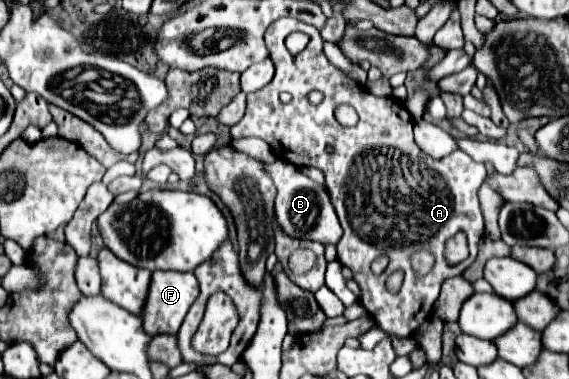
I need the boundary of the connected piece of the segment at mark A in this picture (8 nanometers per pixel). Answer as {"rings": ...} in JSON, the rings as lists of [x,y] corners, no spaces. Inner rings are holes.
{"rings":[[[279,18],[265,30],[265,46],[269,50],[269,58],[275,64],[275,76],[267,88],[261,88],[255,94],[247,94],[245,116],[235,126],[231,126],[231,136],[233,138],[257,136],[271,146],[271,150],[277,158],[283,158],[295,166],[301,166],[301,164],[315,166],[325,174],[327,192],[331,196],[331,202],[335,206],[335,212],[337,212],[341,228],[343,228],[343,236],[337,242],[337,260],[353,272],[353,280],[361,288],[361,304],[375,318],[379,328],[385,332],[391,332],[399,338],[409,338],[431,314],[431,308],[439,296],[439,288],[441,288],[443,280],[463,274],[463,270],[477,256],[477,244],[483,238],[483,228],[485,228],[477,192],[487,176],[485,166],[473,162],[471,156],[465,154],[463,150],[457,150],[441,160],[435,160],[435,158],[423,154],[413,140],[413,132],[411,132],[413,119],[411,114],[403,108],[403,104],[399,104],[393,98],[379,98],[379,96],[369,94],[365,90],[365,86],[357,84],[353,78],[349,78],[345,72],[341,72],[337,66],[333,66],[323,52],[323,40],[315,26],[303,24],[295,18]],[[291,32],[303,32],[309,36],[309,44],[299,54],[291,54],[285,46],[285,38]],[[313,90],[319,90],[323,94],[323,100],[317,106],[309,102],[309,92],[313,92]],[[281,92],[289,92],[293,96],[291,102],[283,104],[279,100]],[[339,104],[351,104],[357,110],[359,122],[355,126],[345,128],[335,120],[333,110]],[[327,146],[331,146],[333,152],[329,152]],[[457,232],[467,234],[469,256],[463,262],[451,266],[445,260],[445,242],[447,242],[447,238],[453,238]],[[421,248],[431,250],[437,258],[437,264],[433,266],[433,270],[427,276],[415,278],[413,268],[409,264],[409,256]],[[381,254],[389,256],[391,264],[381,276],[375,276],[371,272],[371,260],[375,260]],[[395,270],[403,270],[405,276],[403,276],[403,284],[401,284],[399,292],[393,294],[387,290],[387,278]]]}

